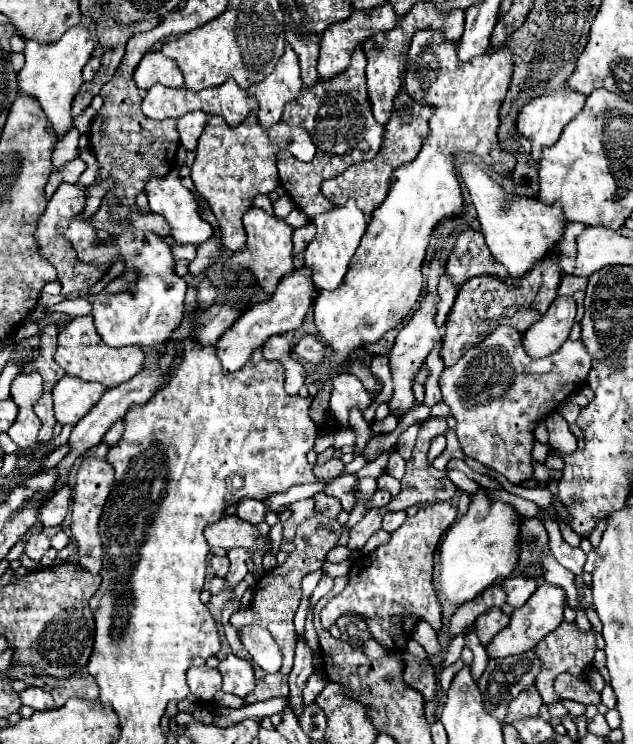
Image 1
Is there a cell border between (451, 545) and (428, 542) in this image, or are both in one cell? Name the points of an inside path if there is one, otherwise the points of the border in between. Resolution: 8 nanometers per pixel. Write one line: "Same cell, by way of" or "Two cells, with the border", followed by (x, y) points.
Two cells, with the border (438, 550), (439, 543), (441, 543), (443, 535), (448, 531), (448, 528), (450, 528), (450, 526), (452, 526), (452, 524), (459, 517)

